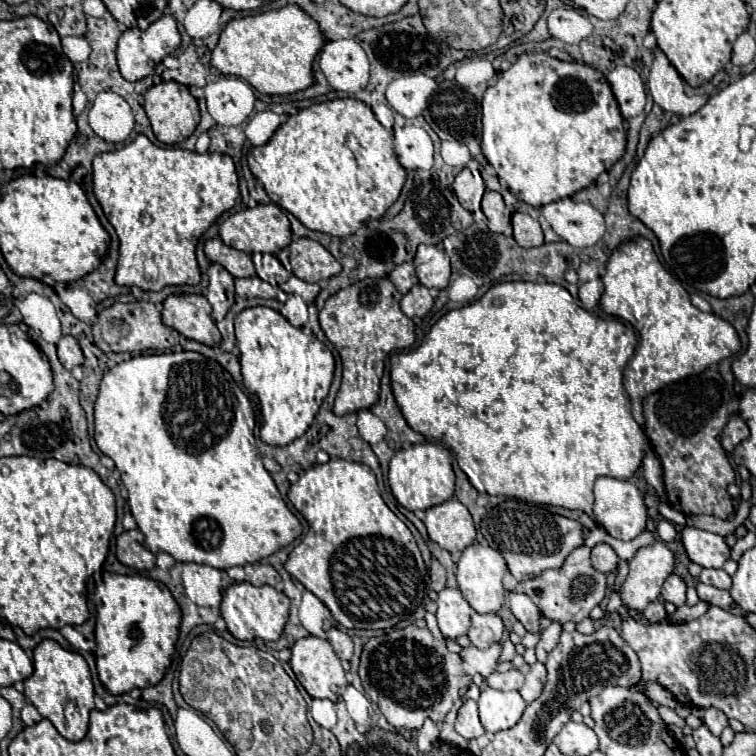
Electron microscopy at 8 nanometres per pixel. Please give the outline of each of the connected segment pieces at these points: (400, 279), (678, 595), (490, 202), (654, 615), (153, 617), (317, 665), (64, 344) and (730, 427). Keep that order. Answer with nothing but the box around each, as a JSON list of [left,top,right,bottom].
[[388,263,418,293],[662,575,686,607],[482,191,512,237],[644,601,666,625],[96,573,180,695],[290,637,348,701],[58,335,84,369],[722,415,748,453]]

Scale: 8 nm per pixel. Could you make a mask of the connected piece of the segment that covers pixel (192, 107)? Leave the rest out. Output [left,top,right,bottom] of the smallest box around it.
[144,81,200,145]

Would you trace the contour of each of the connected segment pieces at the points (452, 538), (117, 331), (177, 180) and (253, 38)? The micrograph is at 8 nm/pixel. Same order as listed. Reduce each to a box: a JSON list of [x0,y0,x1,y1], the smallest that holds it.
[[424,497,476,553],[92,301,178,353],[92,135,240,291],[210,5,324,95]]

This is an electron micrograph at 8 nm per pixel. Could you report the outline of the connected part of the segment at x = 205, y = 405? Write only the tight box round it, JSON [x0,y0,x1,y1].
[94,351,302,571]

